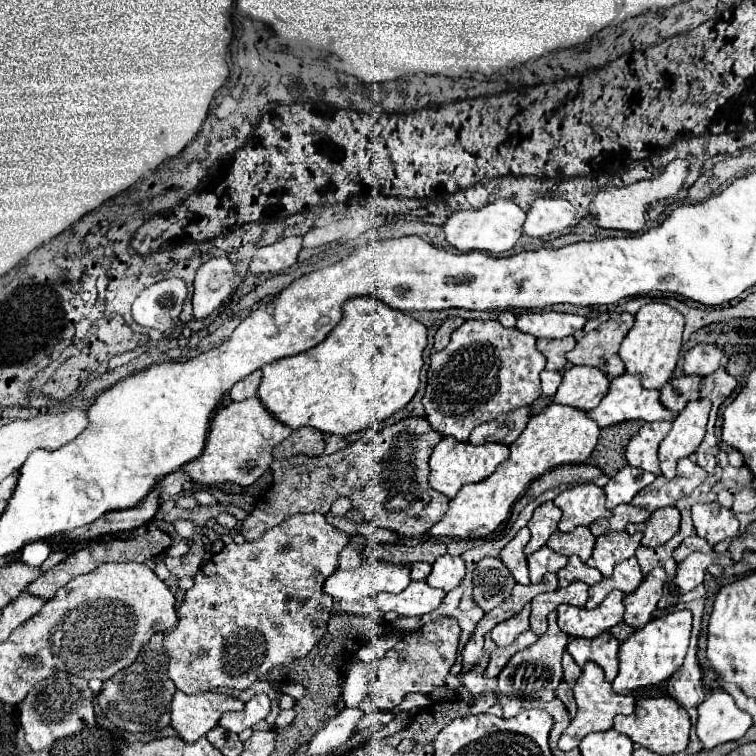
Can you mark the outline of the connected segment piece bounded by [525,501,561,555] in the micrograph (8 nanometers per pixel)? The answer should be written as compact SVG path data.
M547 501L539 505L529 521L529 531L531 531L531 541L525 545L525 555L531 555L533 551L541 549L549 535L557 529L557 523L561 519L561 511L553 505L553 501Z

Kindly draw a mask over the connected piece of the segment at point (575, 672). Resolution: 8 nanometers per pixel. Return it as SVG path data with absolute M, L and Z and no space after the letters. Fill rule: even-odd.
M565 651L563 653L563 679L569 683L569 685L575 685L579 675L581 675L581 667L571 659L571 655Z

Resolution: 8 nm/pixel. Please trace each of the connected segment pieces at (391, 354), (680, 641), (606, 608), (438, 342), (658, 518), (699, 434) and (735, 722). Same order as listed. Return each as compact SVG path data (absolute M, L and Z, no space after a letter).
M371 295L353 297L345 301L341 321L323 343L309 349L307 353L285 357L263 367L263 379L257 397L281 423L289 425L291 429L313 427L321 433L347 437L371 423L385 421L413 399L419 389L425 345L427 329L423 323Z
M675 611L663 615L659 619L649 621L643 629L635 631L619 647L619 673L613 681L615 691L631 693L635 689L667 681L683 665L689 635L691 635L691 611Z
M611 591L597 609L577 609L571 605L561 605L557 609L559 627L573 637L597 637L609 631L623 619L623 593Z
M455 317L455 319L447 319L435 333L435 351L441 351L443 347L447 347L449 343L449 337L451 333L463 325L463 319L461 317Z
M663 507L655 513L651 513L651 517L643 525L631 523L631 527L627 527L627 533L641 531L643 545L655 549L655 547L667 543L679 531L679 523L681 523L681 513L677 511L677 507Z
M697 399L675 417L673 429L659 445L659 465L667 479L675 477L677 461L697 451L705 437L705 425L711 411L711 401Z
M725 689L711 691L697 711L699 719L695 731L703 743L703 749L713 749L727 741L741 739L753 725L751 715L741 711Z

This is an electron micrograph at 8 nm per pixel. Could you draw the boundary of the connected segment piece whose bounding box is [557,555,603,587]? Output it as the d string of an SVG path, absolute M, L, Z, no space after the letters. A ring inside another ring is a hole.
M575 555L569 557L569 563L557 573L557 577L559 577L559 587L567 587L573 581L583 581L587 585L595 585L603 579L603 575L597 569L589 567Z

